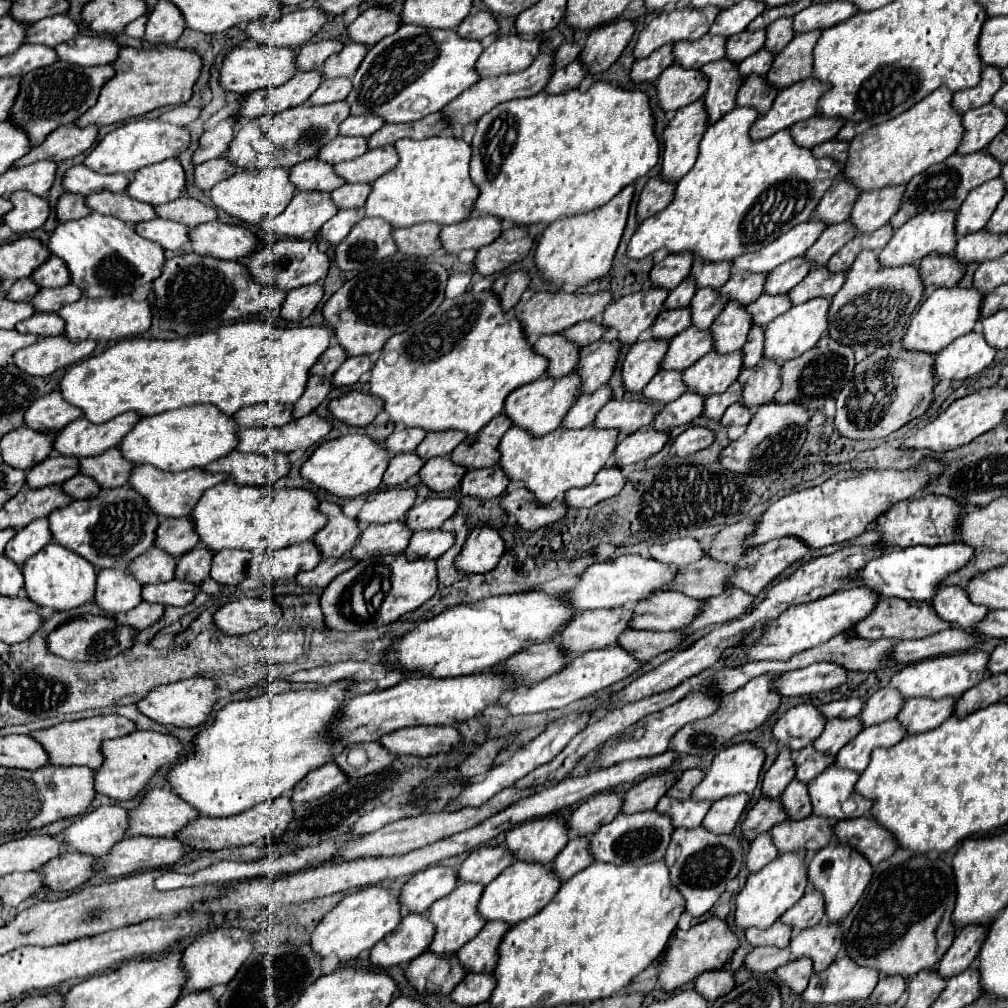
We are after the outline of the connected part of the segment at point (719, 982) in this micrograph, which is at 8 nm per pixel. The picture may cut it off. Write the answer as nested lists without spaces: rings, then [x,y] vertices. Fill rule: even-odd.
[[[705,971],[695,979],[695,991],[703,995],[709,1001],[715,1001],[729,993],[729,977],[731,977],[731,989],[733,989],[733,975],[727,971]]]

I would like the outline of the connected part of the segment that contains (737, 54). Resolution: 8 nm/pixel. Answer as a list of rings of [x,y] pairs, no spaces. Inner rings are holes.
[[[743,31],[739,35],[733,35],[727,39],[725,45],[725,59],[731,59],[731,63],[741,63],[749,55],[757,53],[765,43],[765,31]]]

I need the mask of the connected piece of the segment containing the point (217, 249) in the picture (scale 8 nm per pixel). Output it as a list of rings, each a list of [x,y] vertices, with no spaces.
[[[209,221],[189,231],[189,243],[193,253],[237,261],[253,251],[255,237],[241,225]]]

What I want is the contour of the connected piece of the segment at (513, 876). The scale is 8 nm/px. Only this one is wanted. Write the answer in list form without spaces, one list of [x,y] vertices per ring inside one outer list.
[[[513,861],[497,879],[493,879],[485,887],[477,905],[477,913],[485,921],[505,921],[509,925],[515,925],[521,919],[533,917],[539,909],[543,909],[555,897],[559,887],[561,887],[561,881],[551,873],[549,867],[539,863]]]

